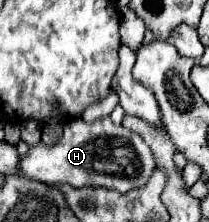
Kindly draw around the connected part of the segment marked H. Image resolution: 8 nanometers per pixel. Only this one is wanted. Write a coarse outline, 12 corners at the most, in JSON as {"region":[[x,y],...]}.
{"region":[[109,116],[69,120],[19,172],[45,184],[143,186],[155,160]]}

